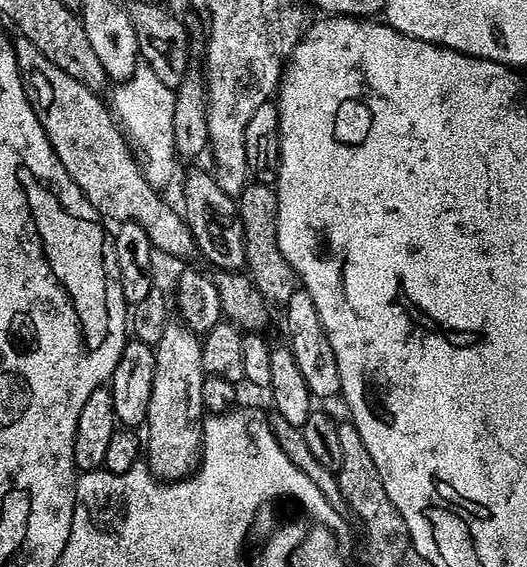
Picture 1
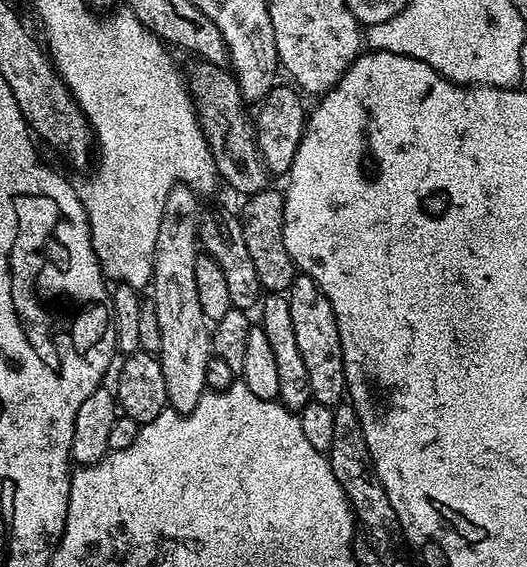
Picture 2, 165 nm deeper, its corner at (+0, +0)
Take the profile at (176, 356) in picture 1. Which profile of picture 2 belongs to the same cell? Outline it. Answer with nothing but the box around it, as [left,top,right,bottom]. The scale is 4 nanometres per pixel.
[150,182,210,414]

